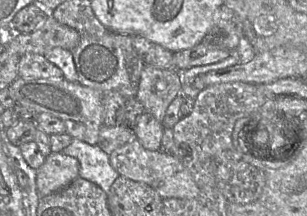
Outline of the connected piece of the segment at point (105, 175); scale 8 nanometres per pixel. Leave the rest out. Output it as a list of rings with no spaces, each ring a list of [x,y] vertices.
[[[72,138],[71,143],[62,151],[79,161],[78,177],[89,180],[107,193],[118,178],[118,172],[111,166],[109,155],[97,144],[90,145],[79,139]]]

